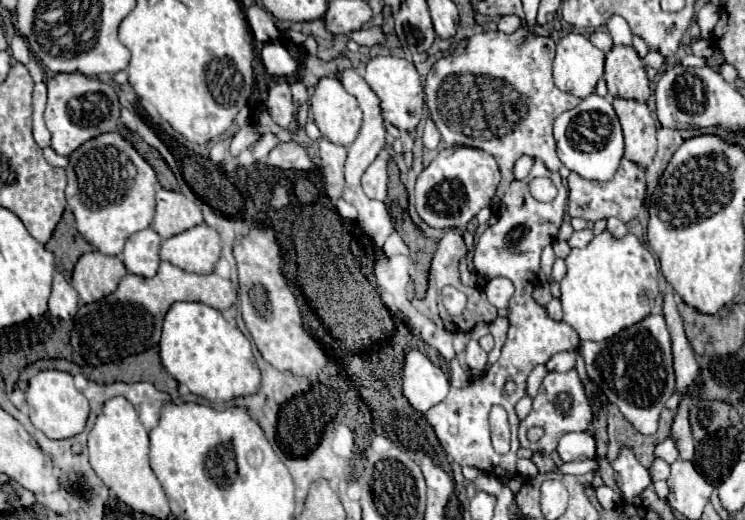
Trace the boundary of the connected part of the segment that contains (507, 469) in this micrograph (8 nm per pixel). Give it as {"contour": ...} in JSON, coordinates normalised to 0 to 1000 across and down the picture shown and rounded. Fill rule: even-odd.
{"contour":[[[714,529],[714,544],[709,544],[709,560],[703,560],[703,552],[693,552],[693,560],[685,575],[685,590],[682,590],[685,633],[682,633],[679,660],[674,667],[674,683],[652,713],[647,733],[644,737],[631,733],[623,748],[604,744],[601,763],[591,779],[580,783],[572,798],[572,810],[583,821],[583,833],[604,883],[609,883],[617,898],[626,898],[626,894],[639,898],[668,921],[687,921],[695,910],[693,906],[693,887],[695,887],[693,871],[698,863],[698,852],[695,852],[693,829],[695,829],[698,806],[693,802],[690,779],[706,756],[706,729],[709,729],[711,713],[719,702],[730,702],[741,683],[746,683],[752,675],[773,675],[779,663],[779,652],[765,625],[760,625],[757,617],[749,621],[749,617],[738,613],[733,594],[717,579],[714,563],[719,552],[722,552],[722,529]],[[682,729],[693,733],[693,752],[687,752],[685,760],[677,756],[677,737]],[[660,779],[674,779],[682,790],[682,813],[685,813],[685,833],[687,833],[687,863],[682,875],[668,875],[658,852],[655,794],[658,794]]]}

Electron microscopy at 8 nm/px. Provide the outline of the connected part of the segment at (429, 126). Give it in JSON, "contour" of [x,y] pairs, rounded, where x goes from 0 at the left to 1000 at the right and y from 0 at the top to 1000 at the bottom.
{"contour":[[[572,229],[572,237],[569,237],[569,279],[574,287],[585,287],[588,275],[591,275],[591,256],[588,256],[583,233]]]}

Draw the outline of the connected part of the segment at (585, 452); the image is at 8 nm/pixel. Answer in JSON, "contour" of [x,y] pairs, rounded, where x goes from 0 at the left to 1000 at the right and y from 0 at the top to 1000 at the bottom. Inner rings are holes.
{"contour":[[[762,833],[752,844],[749,871],[752,871],[754,887],[797,883],[800,879],[800,848],[792,833]]]}

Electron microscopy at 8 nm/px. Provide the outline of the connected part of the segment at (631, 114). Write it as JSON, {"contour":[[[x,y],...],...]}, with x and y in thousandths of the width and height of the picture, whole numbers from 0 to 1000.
{"contour":[[[824,190],[821,202],[838,252],[840,271],[838,302],[862,325],[870,325],[883,287],[881,237],[875,229],[872,210],[867,206],[867,198],[848,190]]]}

